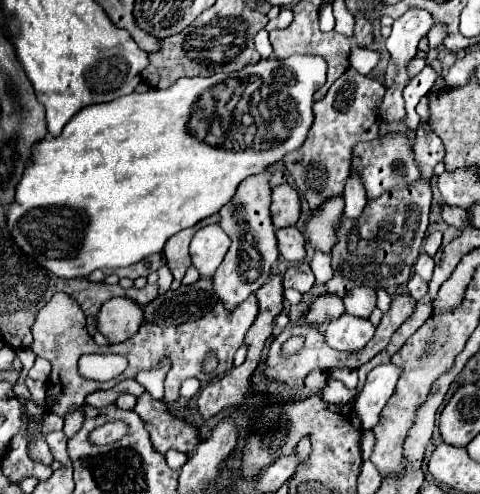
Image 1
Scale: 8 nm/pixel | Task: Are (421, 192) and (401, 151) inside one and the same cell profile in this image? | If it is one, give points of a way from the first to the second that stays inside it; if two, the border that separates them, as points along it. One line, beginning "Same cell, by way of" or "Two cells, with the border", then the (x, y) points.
Two cells, with the border (379, 196), (394, 189), (404, 189), (408, 185), (414, 185), (422, 177), (421, 172), (419, 172), (418, 163), (415, 162), (412, 145)

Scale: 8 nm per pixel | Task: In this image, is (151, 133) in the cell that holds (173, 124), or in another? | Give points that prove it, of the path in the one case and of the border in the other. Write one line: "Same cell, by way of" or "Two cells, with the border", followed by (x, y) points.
Same cell, by way of (162, 122)

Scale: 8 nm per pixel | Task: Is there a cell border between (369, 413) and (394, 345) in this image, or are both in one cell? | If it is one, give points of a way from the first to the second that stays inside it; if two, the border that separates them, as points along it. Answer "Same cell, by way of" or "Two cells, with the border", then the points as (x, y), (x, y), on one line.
Two cells, with the border (358, 391), (361, 391), (361, 388), (364, 386), (365, 380), (367, 379), (369, 372), (371, 372), (371, 370), (373, 370), (375, 366), (390, 363)

